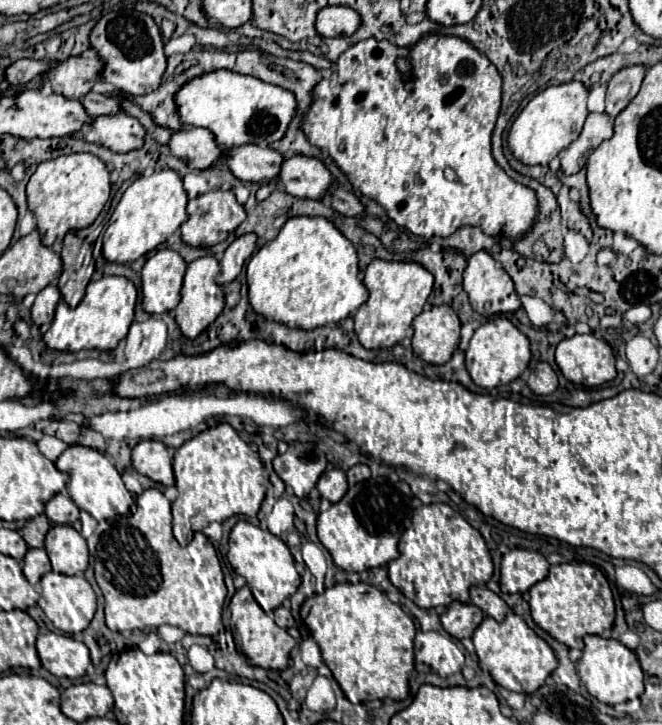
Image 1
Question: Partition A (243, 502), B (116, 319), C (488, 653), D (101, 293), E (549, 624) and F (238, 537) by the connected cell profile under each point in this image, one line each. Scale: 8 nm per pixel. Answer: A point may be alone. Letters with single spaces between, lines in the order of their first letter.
A
B D
C
E
F

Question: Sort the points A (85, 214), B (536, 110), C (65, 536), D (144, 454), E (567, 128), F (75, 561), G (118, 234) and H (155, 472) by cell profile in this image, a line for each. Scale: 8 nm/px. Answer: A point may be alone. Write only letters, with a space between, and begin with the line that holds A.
A
B E
C F
D H
G

